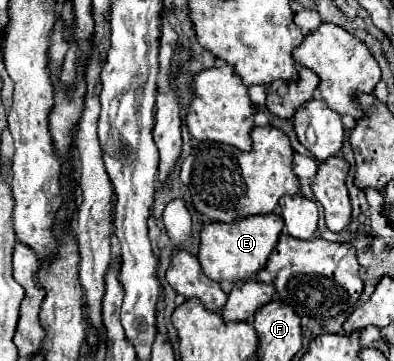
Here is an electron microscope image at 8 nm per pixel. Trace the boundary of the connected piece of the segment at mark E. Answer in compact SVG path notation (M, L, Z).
M276 214L248 216L248 220L224 224L208 222L200 230L200 252L198 262L208 278L214 282L240 282L254 278L266 264L270 252L274 250L278 236L284 228L284 220Z

